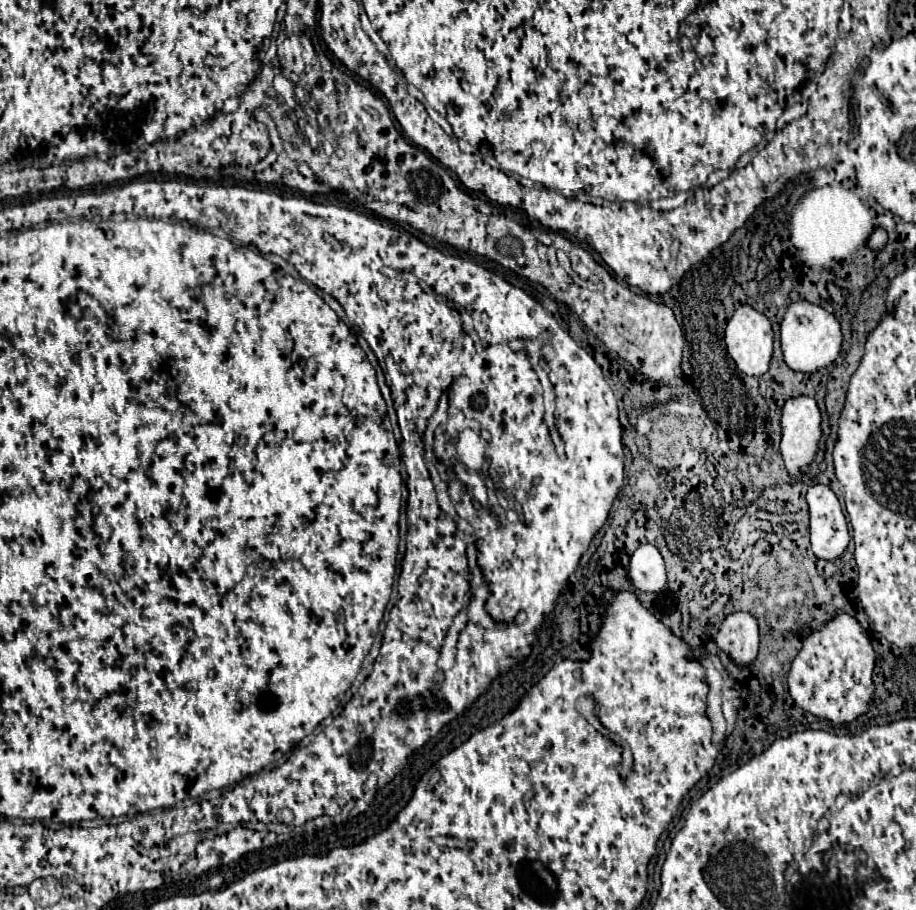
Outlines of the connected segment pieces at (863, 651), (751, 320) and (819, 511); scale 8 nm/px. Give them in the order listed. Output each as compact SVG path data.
M839 613L819 629L813 629L789 671L789 693L793 701L813 713L819 719L833 723L851 723L869 711L869 705L877 699L873 685L875 651L869 637L863 633L861 623L849 615Z
M749 305L735 309L725 329L727 353L745 375L763 375L773 353L773 329L769 319Z
M829 485L811 486L806 493L809 507L810 545L819 559L839 557L851 537L840 502Z

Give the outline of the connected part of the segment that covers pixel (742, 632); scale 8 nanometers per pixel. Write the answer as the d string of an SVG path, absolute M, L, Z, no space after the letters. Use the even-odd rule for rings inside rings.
M735 611L725 617L717 637L721 651L729 653L739 665L749 665L759 649L759 623L749 611Z

